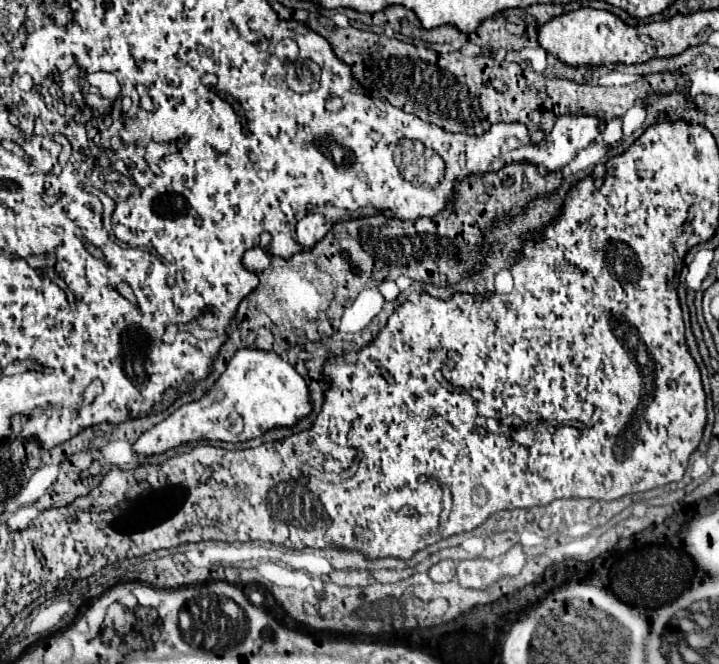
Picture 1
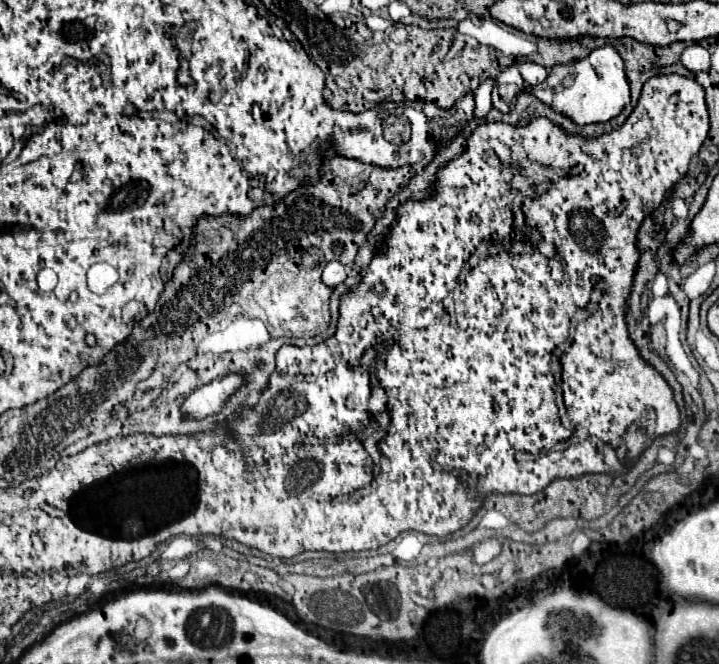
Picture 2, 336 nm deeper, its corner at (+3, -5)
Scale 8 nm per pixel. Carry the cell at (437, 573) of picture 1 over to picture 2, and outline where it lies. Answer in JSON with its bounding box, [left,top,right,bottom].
[471,538,503,566]

